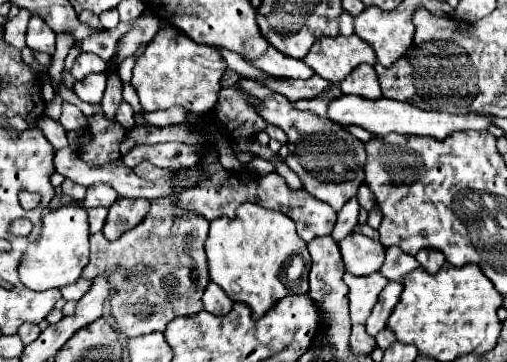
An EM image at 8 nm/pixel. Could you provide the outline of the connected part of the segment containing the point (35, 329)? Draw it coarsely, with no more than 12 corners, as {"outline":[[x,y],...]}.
{"outline":[[24,323],[18,337],[24,345],[32,343],[40,335],[36,323]]}

